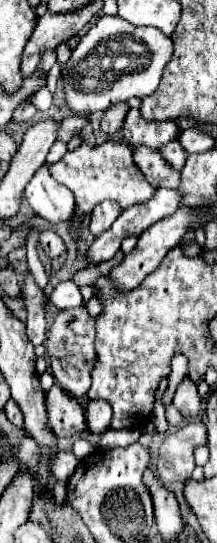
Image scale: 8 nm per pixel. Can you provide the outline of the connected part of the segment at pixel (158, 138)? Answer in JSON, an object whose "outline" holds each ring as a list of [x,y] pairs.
{"outline":[[[130,109],[124,121],[124,137],[130,141],[130,145],[136,147],[148,147],[148,149],[160,149],[162,145],[178,139],[180,127],[176,121],[146,121],[138,109]]]}

